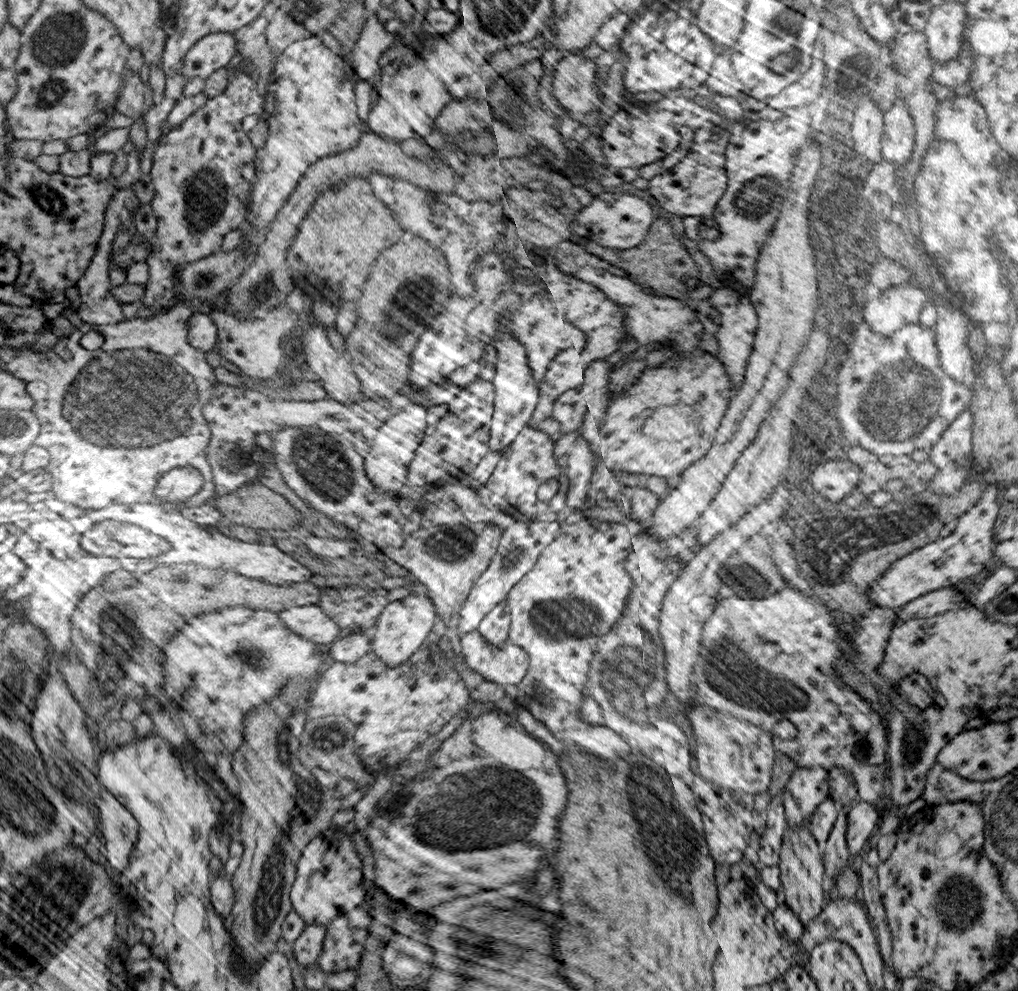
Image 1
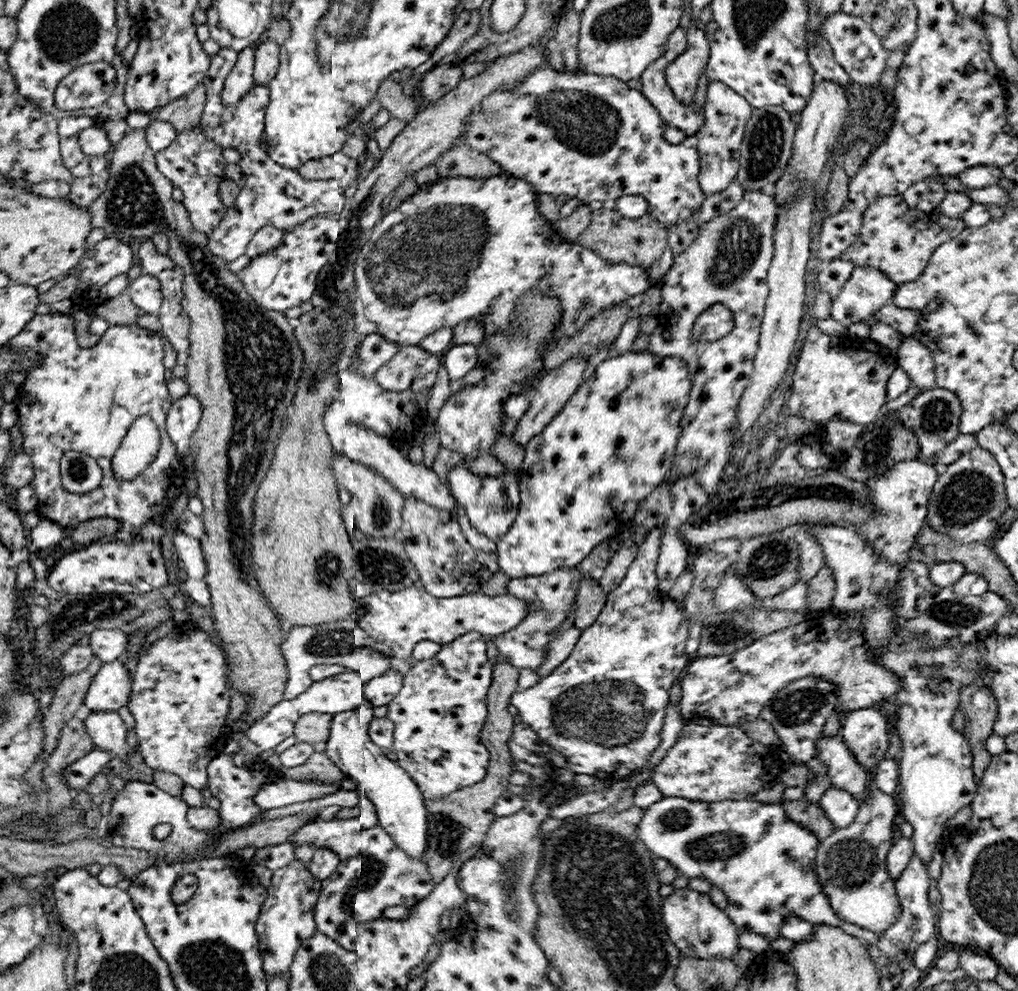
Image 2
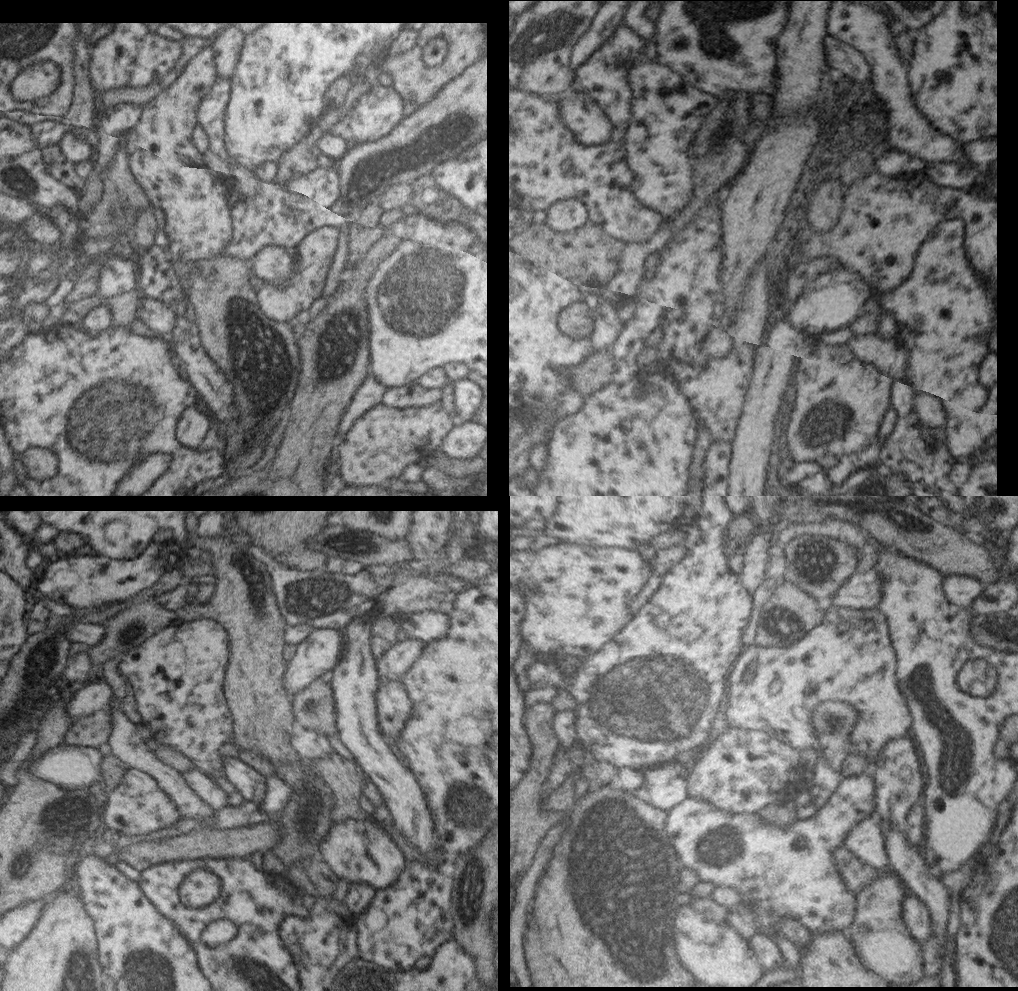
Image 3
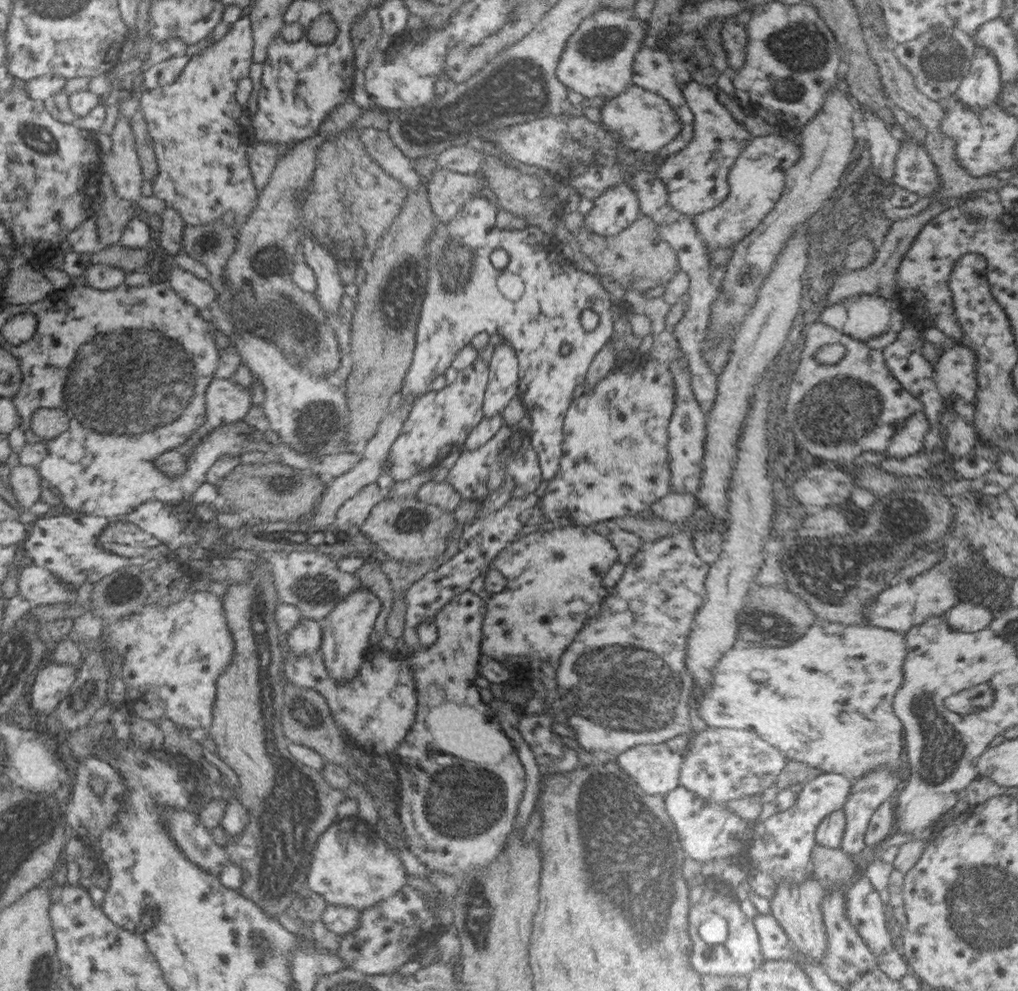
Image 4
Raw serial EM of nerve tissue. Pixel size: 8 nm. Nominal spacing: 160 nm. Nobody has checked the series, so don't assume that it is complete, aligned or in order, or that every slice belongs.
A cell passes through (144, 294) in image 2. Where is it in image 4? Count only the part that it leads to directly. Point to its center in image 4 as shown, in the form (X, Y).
(193, 289)

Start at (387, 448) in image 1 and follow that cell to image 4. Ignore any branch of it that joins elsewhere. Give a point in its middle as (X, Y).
(464, 292)

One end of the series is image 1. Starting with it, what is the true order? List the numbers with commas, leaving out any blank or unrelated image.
1, 4, 3, 2

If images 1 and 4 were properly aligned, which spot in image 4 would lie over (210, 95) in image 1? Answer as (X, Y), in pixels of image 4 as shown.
(212, 51)

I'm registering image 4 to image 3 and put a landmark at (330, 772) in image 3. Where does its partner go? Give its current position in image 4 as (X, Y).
(311, 778)

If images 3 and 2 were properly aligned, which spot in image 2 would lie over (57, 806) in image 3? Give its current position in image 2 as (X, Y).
(49, 820)

